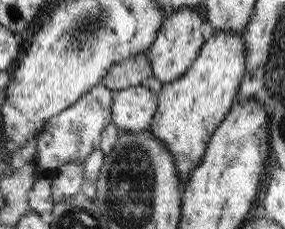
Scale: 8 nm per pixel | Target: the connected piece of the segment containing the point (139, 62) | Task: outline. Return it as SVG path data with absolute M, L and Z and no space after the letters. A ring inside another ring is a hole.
M144 52L114 63L108 74L104 75L102 84L115 92L144 85L144 81L150 77L152 77L151 64L147 53Z

